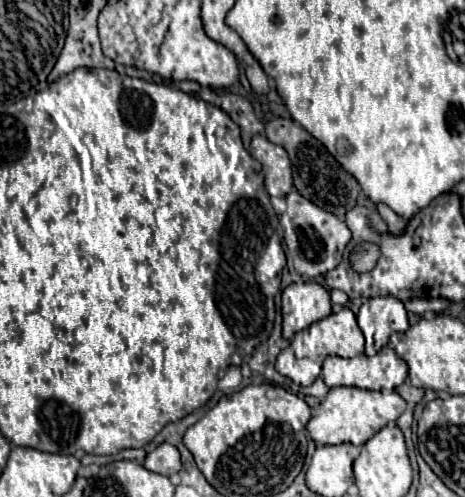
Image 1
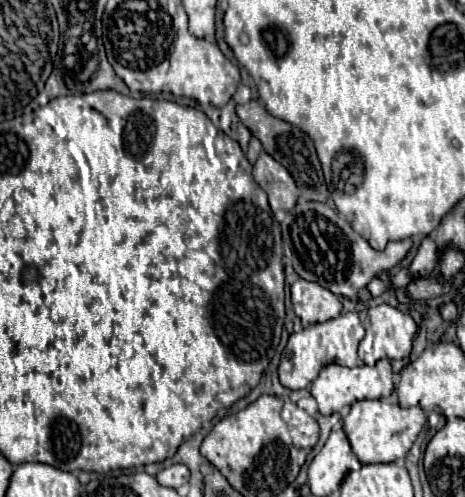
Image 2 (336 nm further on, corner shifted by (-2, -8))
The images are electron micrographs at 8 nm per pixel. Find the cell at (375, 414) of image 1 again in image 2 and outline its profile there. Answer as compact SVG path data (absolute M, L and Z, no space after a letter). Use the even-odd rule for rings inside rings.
M360 400L350 406L350 412L344 416L344 432L352 444L354 454L362 464L376 462L396 462L406 456L422 426L426 424L426 414L422 408L402 408L384 400Z

